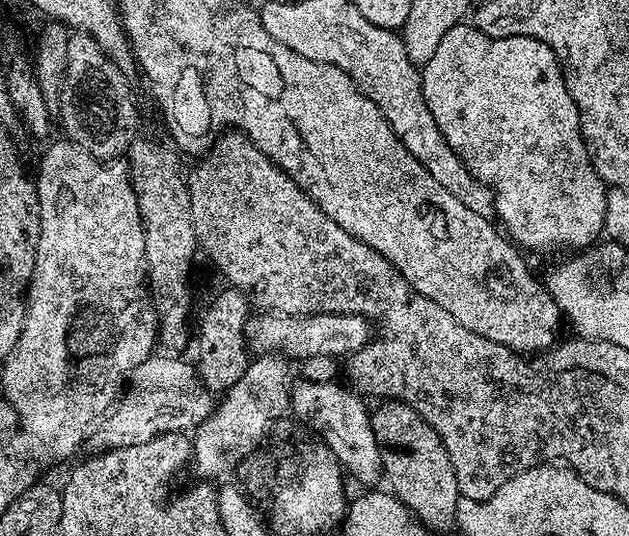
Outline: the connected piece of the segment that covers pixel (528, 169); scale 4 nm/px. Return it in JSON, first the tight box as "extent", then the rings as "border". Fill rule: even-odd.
{"extent":[420,23,608,251],"border":[[[461,23],[450,31],[446,31],[446,35],[442,35],[442,43],[438,43],[434,55],[422,66],[420,82],[426,99],[426,107],[430,107],[430,115],[434,115],[434,123],[438,123],[438,131],[442,131],[446,143],[450,143],[450,147],[458,155],[458,159],[462,159],[462,163],[466,163],[470,175],[474,175],[474,179],[478,179],[492,190],[495,216],[497,218],[500,216],[499,224],[501,226],[504,224],[508,228],[507,236],[521,250],[576,249],[572,251],[584,251],[595,242],[592,240],[596,236],[604,233],[608,189],[604,180],[598,175],[598,171],[594,171],[592,161],[588,158],[588,148],[580,130],[580,112],[566,87],[558,59],[544,43],[533,37],[494,39],[482,31],[478,31],[475,24]]]}

